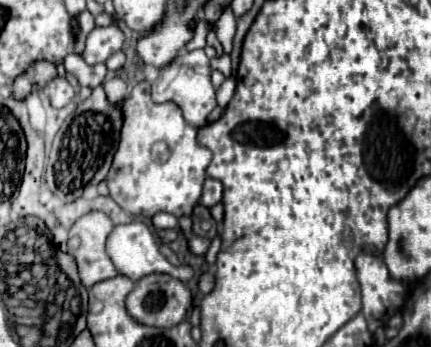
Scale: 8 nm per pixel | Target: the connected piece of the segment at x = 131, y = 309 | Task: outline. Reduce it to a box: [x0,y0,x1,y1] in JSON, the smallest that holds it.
[126,274,192,328]

